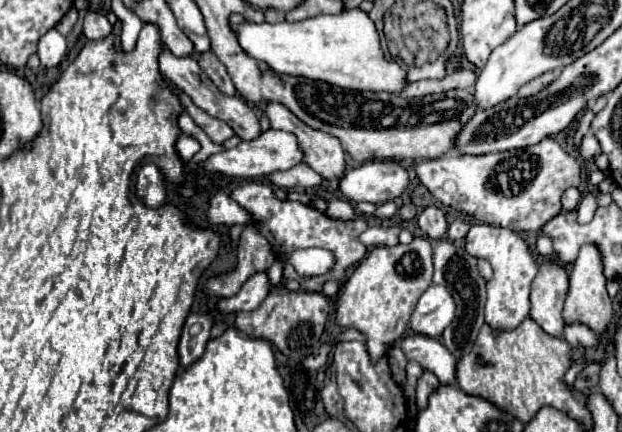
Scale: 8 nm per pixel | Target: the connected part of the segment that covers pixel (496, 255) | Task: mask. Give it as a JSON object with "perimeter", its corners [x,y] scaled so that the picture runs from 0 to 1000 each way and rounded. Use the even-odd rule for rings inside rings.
{"perimeter":[[[759,519],[749,542],[749,583],[778,597],[791,611],[794,644],[785,653],[785,699],[781,699],[781,750],[794,764],[823,764],[852,722],[852,653],[865,630],[865,611],[852,583],[849,560],[820,528],[788,523],[788,519]]]}

